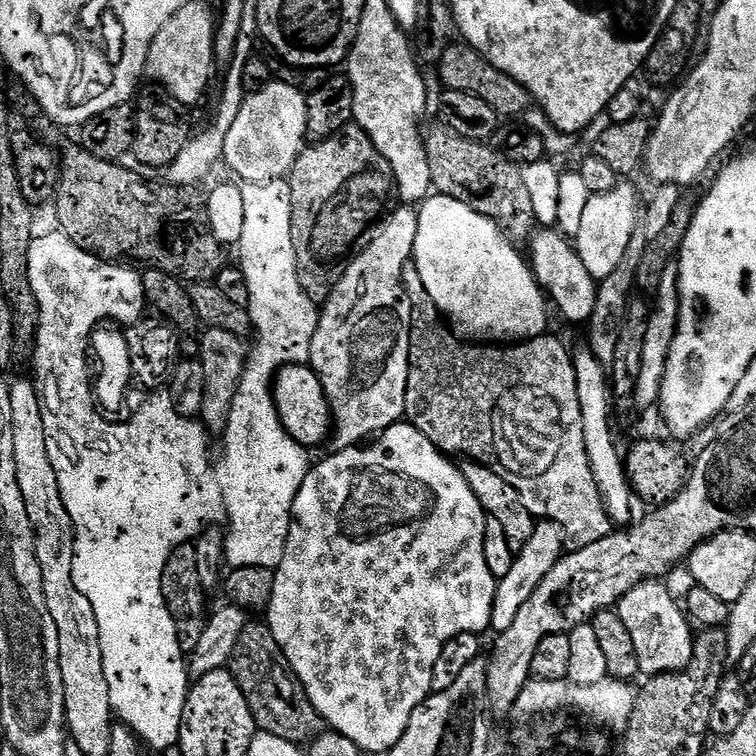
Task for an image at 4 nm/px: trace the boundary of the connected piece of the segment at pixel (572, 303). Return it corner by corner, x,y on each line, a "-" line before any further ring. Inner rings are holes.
541,227
533,231
531,244
530,267
547,299
556,303
562,319
580,326
587,325
594,314
594,302
598,302
598,281
592,277
590,270
586,270
582,258
576,253
573,241
555,227

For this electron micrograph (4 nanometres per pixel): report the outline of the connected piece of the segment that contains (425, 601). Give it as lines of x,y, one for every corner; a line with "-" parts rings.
410,423
389,424
379,436
380,441
377,444
369,443
367,446
333,451
333,456
326,457
321,464
313,463
309,467
294,498
292,525
286,538
282,562
275,569
274,594
266,609
268,628
272,631
271,643
278,649
291,675
310,698
316,713
324,719
325,725
331,731
341,732
343,736
350,738
350,742
358,745
365,754
387,754
396,745
398,738
402,738
414,710
418,710
421,702
433,691
432,675
436,672
436,663
439,662
444,647
455,636
460,636
463,632
487,633
491,629
498,583
490,574
490,566
486,566
486,554
482,554
486,513
474,490
470,490
463,471
459,467
455,468
452,465
455,463
436,448
434,442
426,438
426,434
422,434

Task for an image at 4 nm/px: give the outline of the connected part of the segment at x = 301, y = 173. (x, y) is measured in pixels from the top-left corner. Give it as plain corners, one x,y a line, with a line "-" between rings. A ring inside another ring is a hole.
347,124
333,136
315,141
308,147
296,157
292,171
286,177
292,199
292,237
296,251
296,269
302,286
309,296
324,298
344,277
354,258
358,258
358,254
366,250
376,229
387,222
388,213
393,211
397,203
398,193
396,175
390,162
386,162
386,158
378,154
378,146
370,142
366,130
362,130
359,124

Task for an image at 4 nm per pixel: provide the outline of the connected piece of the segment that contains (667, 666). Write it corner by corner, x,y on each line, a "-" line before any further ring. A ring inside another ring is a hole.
656,578
641,581
616,603
614,611
622,618
622,626
626,626
634,642
634,654
638,654
638,666
645,677
667,672
679,674
687,668
694,654
693,625
664,582

